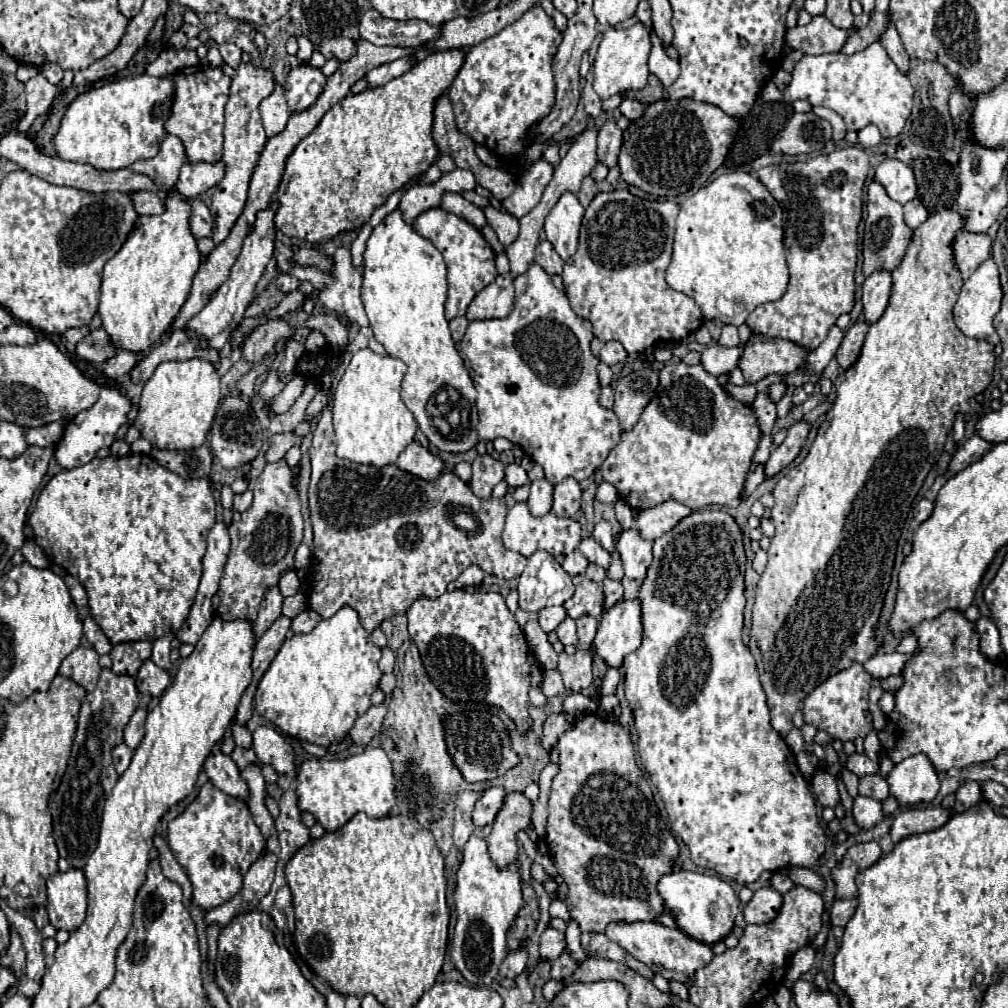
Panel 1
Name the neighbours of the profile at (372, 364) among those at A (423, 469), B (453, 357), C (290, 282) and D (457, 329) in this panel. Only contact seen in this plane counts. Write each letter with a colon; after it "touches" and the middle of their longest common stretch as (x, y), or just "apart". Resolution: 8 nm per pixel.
A: touches (402, 451)
B: touches (401, 388)
C: apart
D: apart

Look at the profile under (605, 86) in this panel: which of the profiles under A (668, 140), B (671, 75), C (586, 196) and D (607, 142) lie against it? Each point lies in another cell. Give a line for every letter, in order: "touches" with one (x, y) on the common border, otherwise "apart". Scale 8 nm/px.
A: apart
B: touches (650, 52)
C: apart
D: apart

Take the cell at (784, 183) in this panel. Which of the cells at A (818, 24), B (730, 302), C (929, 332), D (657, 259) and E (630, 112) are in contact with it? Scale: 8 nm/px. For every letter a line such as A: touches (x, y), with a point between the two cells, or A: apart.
A: apart
B: touches (781, 215)
C: apart
D: apart
E: apart

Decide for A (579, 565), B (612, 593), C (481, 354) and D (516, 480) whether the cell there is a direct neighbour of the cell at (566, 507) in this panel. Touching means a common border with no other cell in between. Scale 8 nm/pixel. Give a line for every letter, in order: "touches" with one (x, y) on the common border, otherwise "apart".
A: apart
B: apart
C: touches (567, 477)
D: apart

